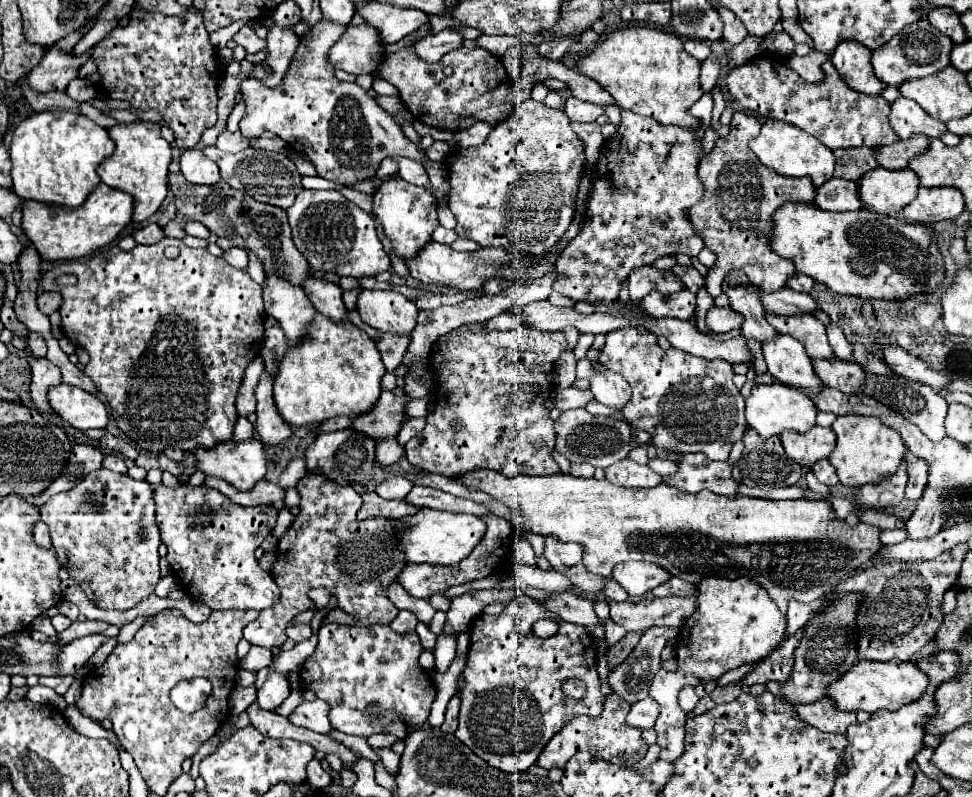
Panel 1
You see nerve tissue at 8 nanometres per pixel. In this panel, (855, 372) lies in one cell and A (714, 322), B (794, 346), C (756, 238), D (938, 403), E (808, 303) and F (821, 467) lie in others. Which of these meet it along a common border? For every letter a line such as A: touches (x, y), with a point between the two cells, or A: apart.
A: apart
B: touches (815, 374)
C: apart
D: touches (862, 382)
E: apart
F: apart

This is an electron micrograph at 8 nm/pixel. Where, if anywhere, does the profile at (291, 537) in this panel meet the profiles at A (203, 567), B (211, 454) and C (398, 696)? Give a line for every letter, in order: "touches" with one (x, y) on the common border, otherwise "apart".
A: touches (279, 592)
B: apart
C: touches (373, 624)

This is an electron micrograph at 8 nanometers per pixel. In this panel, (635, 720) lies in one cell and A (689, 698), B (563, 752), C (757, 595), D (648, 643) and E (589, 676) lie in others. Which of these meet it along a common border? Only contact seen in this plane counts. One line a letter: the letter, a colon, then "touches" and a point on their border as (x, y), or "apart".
A: apart
B: touches (631, 725)
C: touches (658, 709)
D: touches (640, 700)
E: apart

